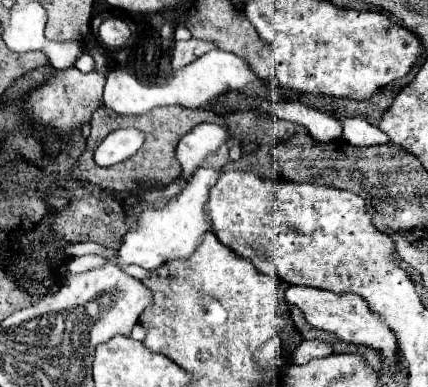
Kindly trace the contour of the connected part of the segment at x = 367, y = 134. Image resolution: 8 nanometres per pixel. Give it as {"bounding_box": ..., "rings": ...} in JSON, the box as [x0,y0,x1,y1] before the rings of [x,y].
{"bounding_box":[343,118,387,146],"rings":[[[347,118],[343,122],[343,140],[357,144],[357,146],[375,146],[375,144],[385,144],[387,136],[371,126],[365,118]]]}

